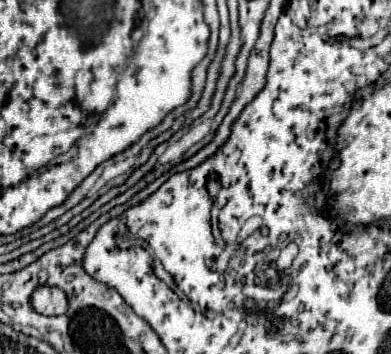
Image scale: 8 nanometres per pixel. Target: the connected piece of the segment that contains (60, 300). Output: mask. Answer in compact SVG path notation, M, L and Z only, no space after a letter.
M40 285L32 295L32 307L42 315L64 315L68 311L68 297L58 287Z

